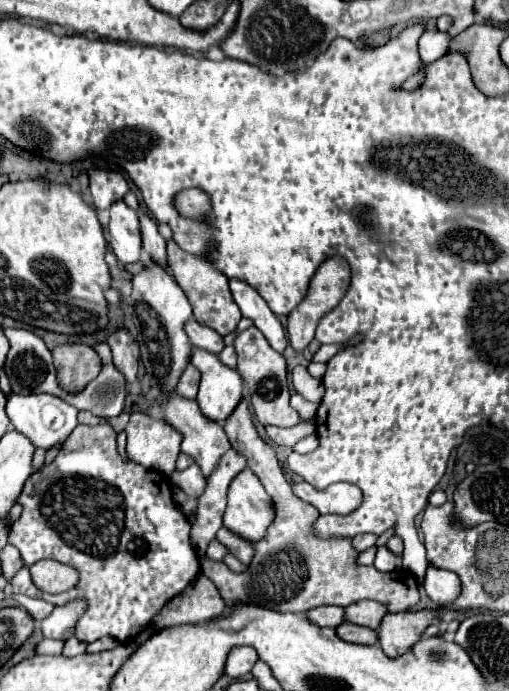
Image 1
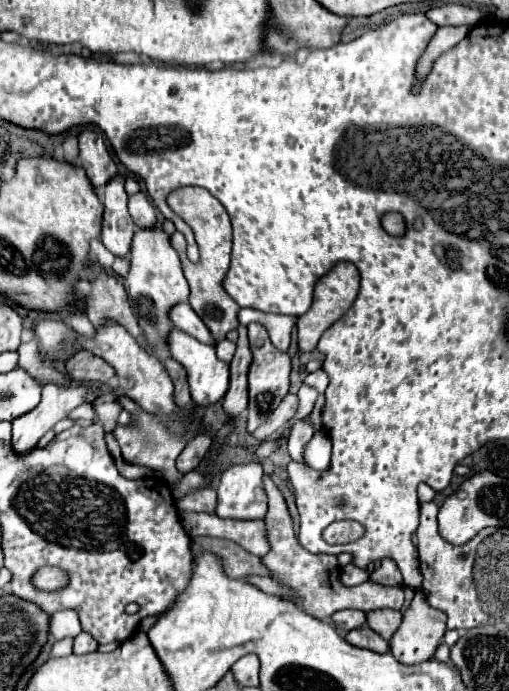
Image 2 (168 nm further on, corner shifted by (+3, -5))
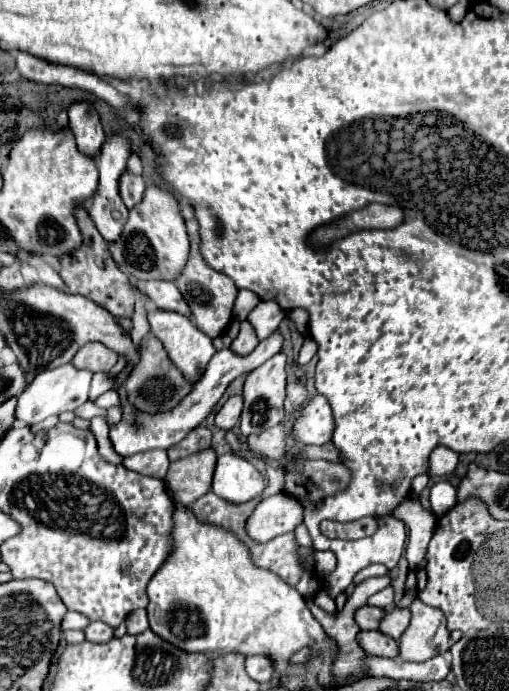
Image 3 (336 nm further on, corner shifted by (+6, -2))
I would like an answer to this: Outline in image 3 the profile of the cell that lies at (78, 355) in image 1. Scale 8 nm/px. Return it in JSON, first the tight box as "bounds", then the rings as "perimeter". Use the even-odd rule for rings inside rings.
{"bounds":[71,342,113,372],"perimeter":[[[89,342],[83,346],[71,360],[71,364],[79,370],[89,372],[109,372],[113,368],[113,352],[107,350],[99,342]]]}

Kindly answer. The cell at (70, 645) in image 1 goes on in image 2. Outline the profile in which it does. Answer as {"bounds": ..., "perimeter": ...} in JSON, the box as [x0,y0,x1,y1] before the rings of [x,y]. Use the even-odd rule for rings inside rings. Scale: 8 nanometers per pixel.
{"bounds":[74,631,98,655],"perimeter":[[[82,631],[76,639],[74,639],[74,653],[82,655],[82,653],[92,653],[98,649],[98,641],[94,641],[94,637],[90,637],[90,633]]]}

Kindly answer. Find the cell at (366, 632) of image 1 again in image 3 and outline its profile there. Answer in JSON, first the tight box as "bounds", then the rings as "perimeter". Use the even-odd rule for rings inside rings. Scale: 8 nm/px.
{"bounds":[357,630,397,658],"perimeter":[[[361,630],[357,634],[357,642],[359,646],[371,654],[371,656],[383,656],[383,658],[395,658],[397,656],[397,642],[393,638],[387,638],[387,634],[379,632],[379,630]]]}

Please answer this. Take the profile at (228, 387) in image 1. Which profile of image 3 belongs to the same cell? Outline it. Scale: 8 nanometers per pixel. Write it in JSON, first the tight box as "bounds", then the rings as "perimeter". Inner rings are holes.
{"bounds":[147,310,215,384],"perimeter":[[[153,310],[147,314],[147,320],[151,324],[151,332],[163,342],[169,358],[173,364],[181,370],[181,374],[187,378],[187,382],[195,384],[203,378],[209,360],[215,356],[215,346],[207,334],[203,334],[187,316],[175,314],[175,312],[165,312],[165,310]]]}

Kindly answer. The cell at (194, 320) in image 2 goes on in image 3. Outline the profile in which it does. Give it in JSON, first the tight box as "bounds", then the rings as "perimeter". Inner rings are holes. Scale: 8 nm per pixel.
{"bounds":[143,282,191,316],"perimeter":[[[145,282],[143,290],[159,310],[171,310],[171,312],[179,312],[183,316],[191,316],[191,310],[175,284],[171,284],[171,282]]]}

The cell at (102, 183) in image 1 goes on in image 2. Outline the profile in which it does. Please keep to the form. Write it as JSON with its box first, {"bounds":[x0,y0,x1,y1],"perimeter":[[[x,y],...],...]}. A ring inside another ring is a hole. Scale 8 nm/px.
{"bounds":[78,127,118,193],"perimeter":[[[86,127],[78,135],[78,143],[80,143],[78,161],[84,167],[86,175],[90,177],[94,189],[102,193],[104,185],[118,173],[116,163],[110,157],[110,151],[106,145],[106,137],[98,127]]]}

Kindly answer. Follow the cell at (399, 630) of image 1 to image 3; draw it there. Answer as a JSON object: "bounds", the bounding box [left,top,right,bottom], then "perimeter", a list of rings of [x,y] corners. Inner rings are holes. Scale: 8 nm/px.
{"bounds":[399,598,449,662],"perimeter":[[[415,598],[411,602],[409,610],[411,610],[411,622],[409,622],[405,634],[399,638],[399,658],[409,660],[409,662],[423,662],[423,660],[435,658],[439,654],[445,654],[449,650],[449,630],[445,628],[443,612],[423,604],[419,598]]]}

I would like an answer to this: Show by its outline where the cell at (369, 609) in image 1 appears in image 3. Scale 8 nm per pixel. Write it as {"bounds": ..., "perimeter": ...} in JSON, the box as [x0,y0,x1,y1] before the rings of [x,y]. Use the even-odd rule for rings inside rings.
{"bounds":[379,606,411,640],"perimeter":[[[395,606],[395,608],[391,608],[391,610],[385,612],[385,616],[383,616],[381,624],[379,624],[379,630],[383,634],[399,640],[399,636],[403,634],[403,630],[409,626],[409,618],[411,618],[411,614],[409,614],[407,608],[397,608]]]}

